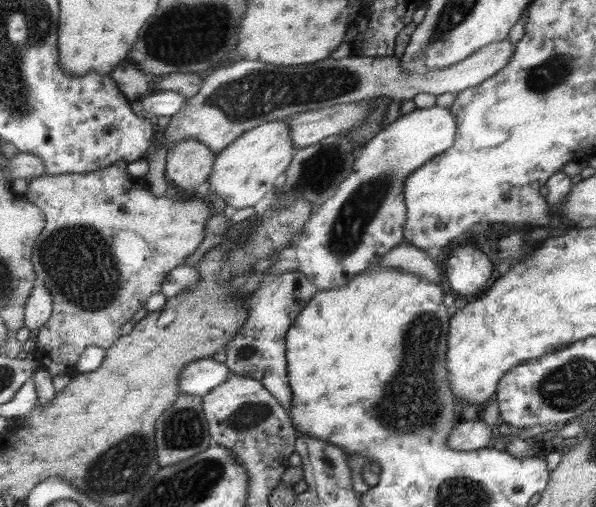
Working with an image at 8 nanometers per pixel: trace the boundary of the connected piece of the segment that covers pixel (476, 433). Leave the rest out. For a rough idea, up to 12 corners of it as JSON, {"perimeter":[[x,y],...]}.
{"perimeter":[[476,411],[448,435],[448,448],[468,452],[484,448],[490,427]]}

